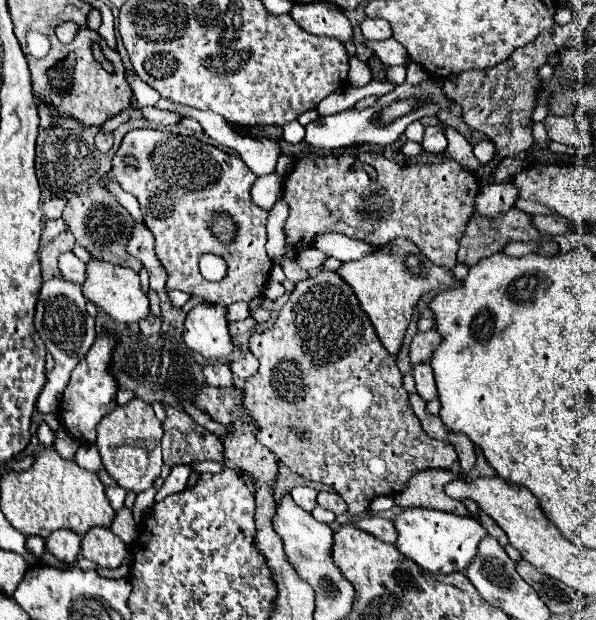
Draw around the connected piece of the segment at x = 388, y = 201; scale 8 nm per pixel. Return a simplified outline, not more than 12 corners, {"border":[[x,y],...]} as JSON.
{"border":[[454,159],[298,161],[286,243],[406,237],[454,269],[480,183]]}

